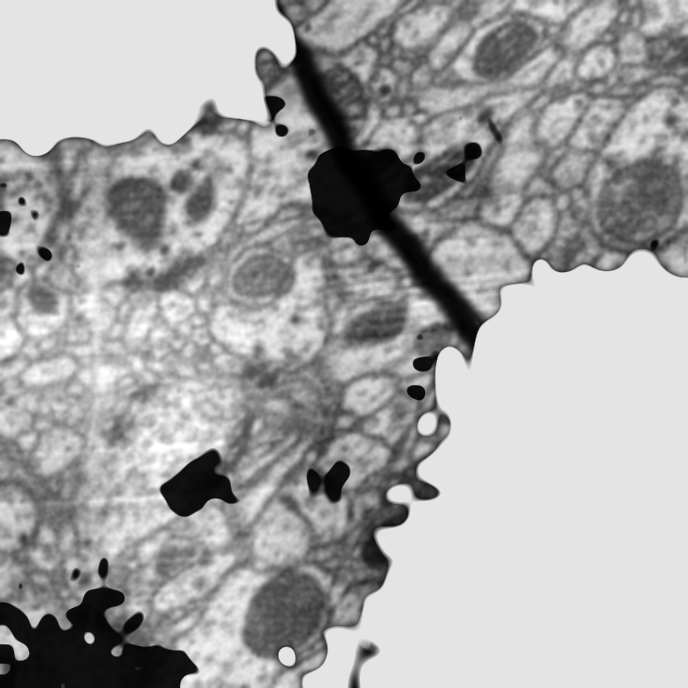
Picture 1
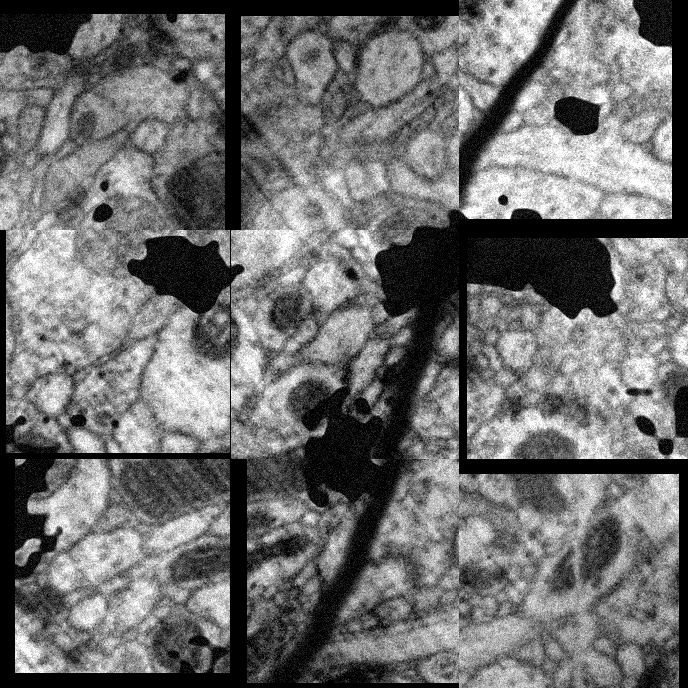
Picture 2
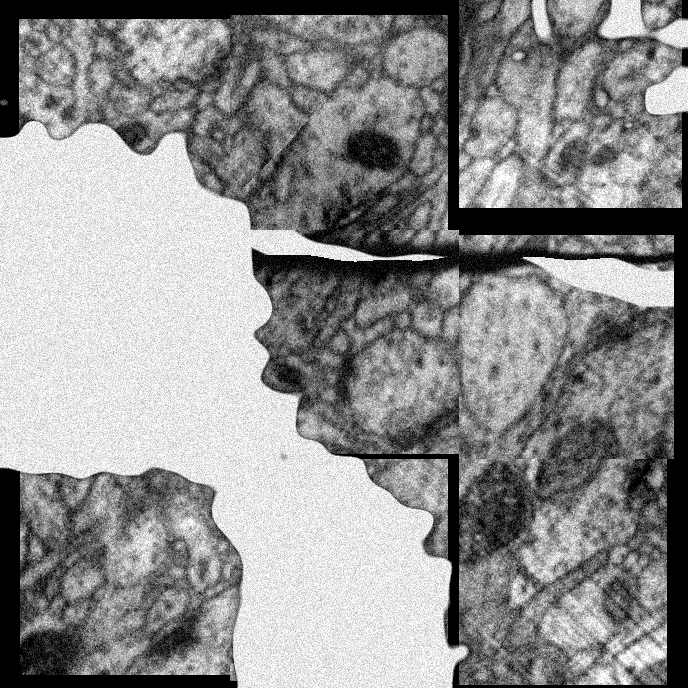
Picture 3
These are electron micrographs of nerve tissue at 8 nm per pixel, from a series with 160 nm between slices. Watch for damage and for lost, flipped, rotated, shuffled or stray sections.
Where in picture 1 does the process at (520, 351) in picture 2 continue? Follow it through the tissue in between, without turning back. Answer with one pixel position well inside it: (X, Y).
(176, 308)

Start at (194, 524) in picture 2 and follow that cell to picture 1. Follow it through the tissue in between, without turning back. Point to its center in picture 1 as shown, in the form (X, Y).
(559, 118)

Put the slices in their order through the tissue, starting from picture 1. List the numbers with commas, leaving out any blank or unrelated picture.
1, 2, 3

